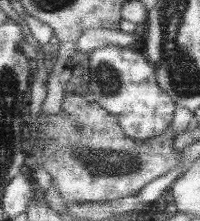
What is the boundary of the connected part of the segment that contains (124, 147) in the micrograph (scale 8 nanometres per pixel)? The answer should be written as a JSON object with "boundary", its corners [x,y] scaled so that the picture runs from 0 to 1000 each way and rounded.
{"boundary":[[[390,412],[320,439],[305,498],[275,525],[205,507],[185,543],[215,620],[210,756],[330,910],[520,914],[685,882],[725,837],[835,792],[915,729],[905,679],[865,674],[880,611],[860,566],[800,620],[685,643],[625,611],[585,525],[555,520],[500,466],[435,457],[420,421]]]}

